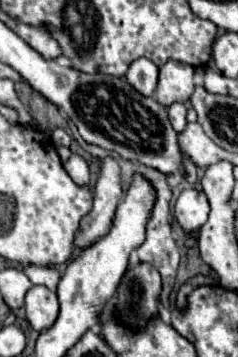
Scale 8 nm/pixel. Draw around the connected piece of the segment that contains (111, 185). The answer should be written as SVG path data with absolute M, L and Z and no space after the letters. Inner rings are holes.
M112 156L98 160L98 180L94 184L94 208L80 222L80 230L76 234L76 246L86 248L94 244L100 236L104 236L114 218L114 210L122 196L120 184L120 166Z

